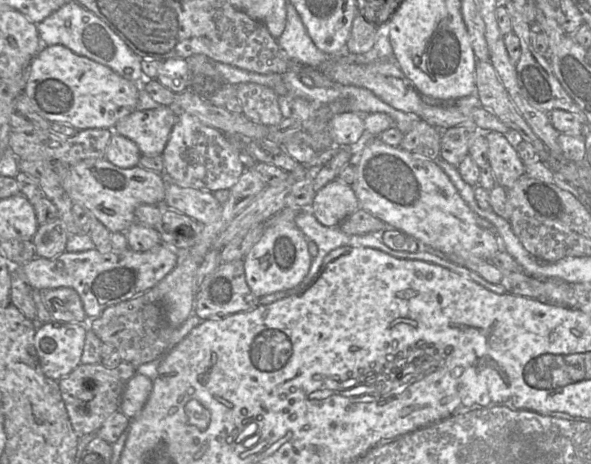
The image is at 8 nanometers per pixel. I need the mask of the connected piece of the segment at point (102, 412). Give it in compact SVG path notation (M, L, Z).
M125 361L115 368L108 368L101 362L97 364L79 364L69 375L58 381L69 420L78 438L95 433L113 413L120 410L125 385L135 373L136 367Z

